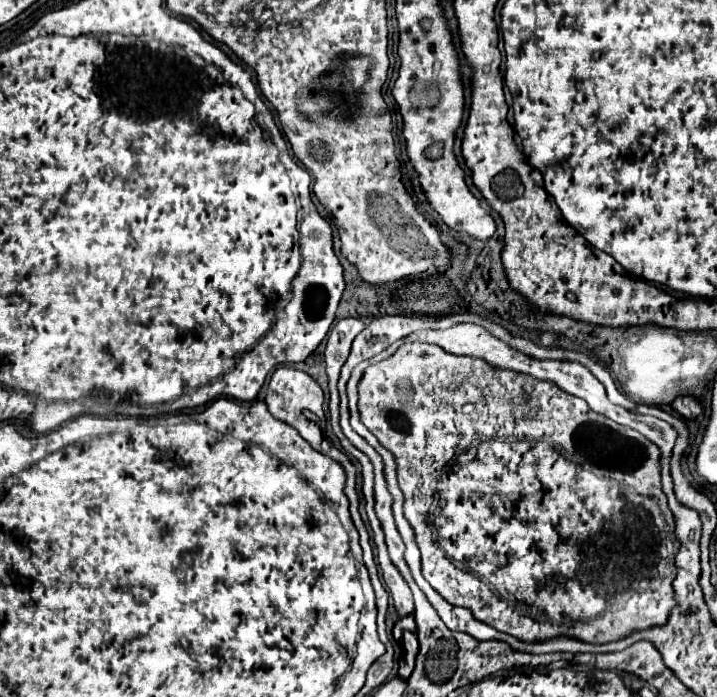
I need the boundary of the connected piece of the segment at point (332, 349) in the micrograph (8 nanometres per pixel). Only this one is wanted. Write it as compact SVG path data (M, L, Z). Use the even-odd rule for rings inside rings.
M347 317L337 321L327 337L327 347L325 355L349 355L353 339L363 331L363 323L355 317Z

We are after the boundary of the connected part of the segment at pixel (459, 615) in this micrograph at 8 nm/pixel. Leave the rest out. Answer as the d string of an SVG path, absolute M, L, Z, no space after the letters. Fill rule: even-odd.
M415 555L415 563L411 563L409 569L411 569L411 575L413 575L415 583L419 585L419 589L427 595L427 599L431 599L431 605L439 611L441 619L475 619L471 611L467 611L465 607L455 607L455 605L447 603L437 591L433 591L433 587L421 575L421 555Z

